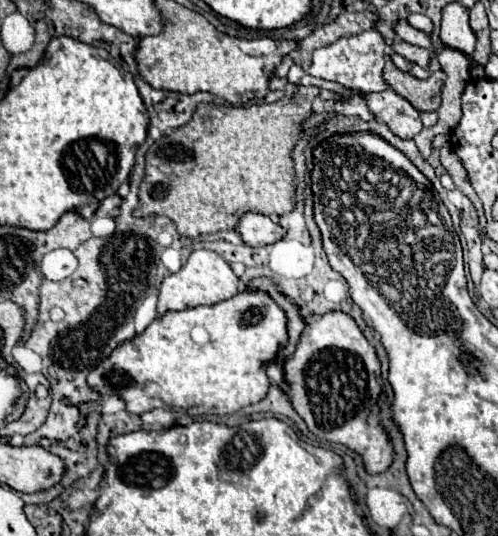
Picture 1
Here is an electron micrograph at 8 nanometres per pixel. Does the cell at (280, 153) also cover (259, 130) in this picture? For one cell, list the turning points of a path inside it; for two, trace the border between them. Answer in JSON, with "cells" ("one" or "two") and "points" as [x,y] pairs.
{"cells":"one","points":[[277,146]]}

